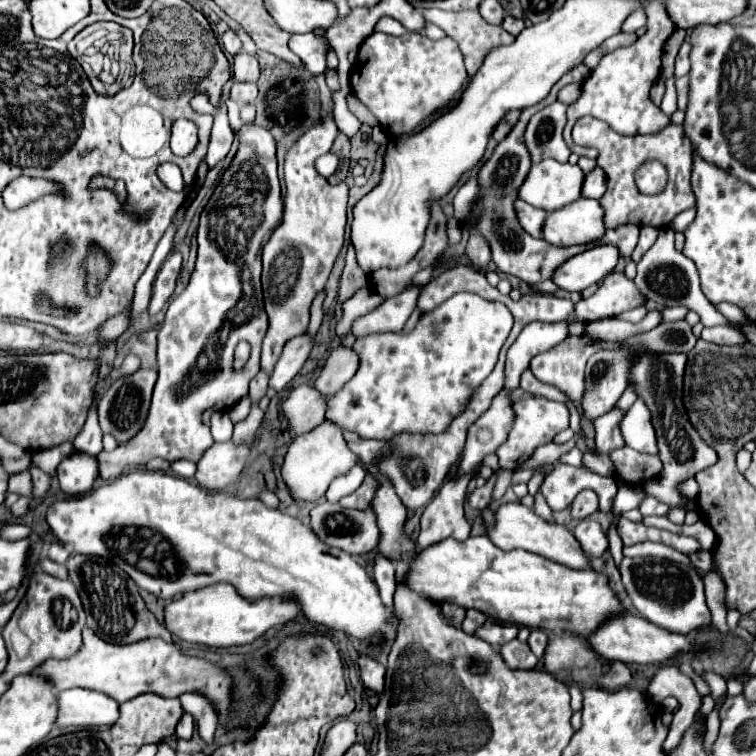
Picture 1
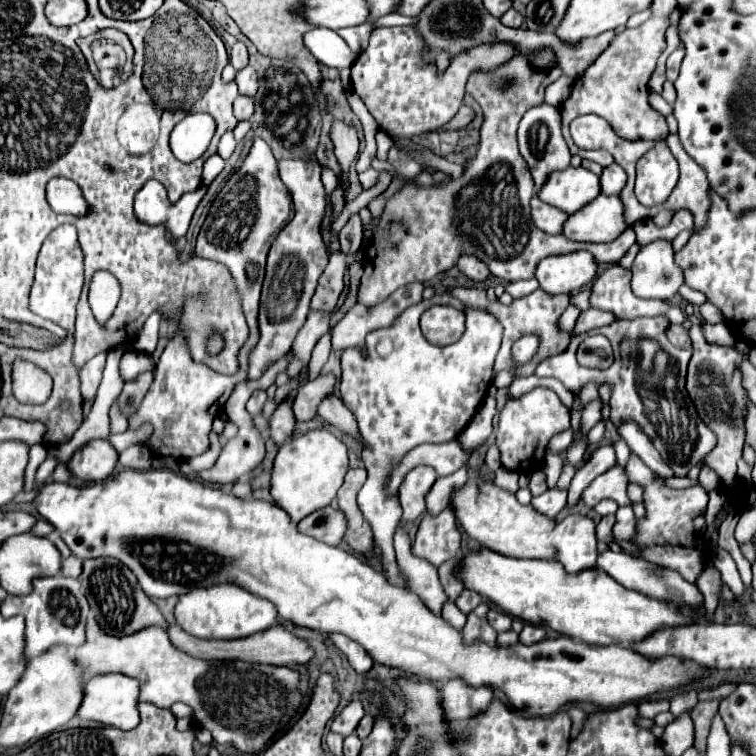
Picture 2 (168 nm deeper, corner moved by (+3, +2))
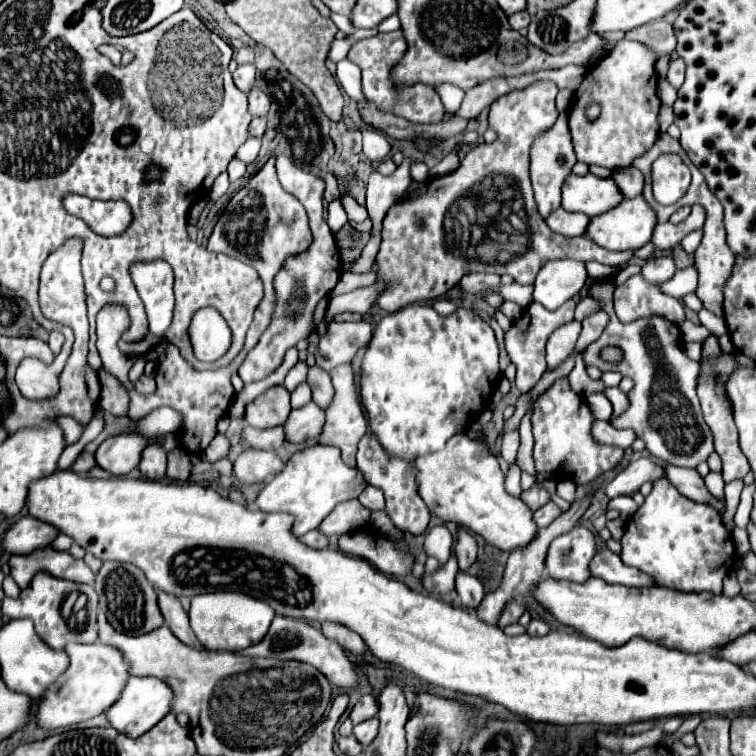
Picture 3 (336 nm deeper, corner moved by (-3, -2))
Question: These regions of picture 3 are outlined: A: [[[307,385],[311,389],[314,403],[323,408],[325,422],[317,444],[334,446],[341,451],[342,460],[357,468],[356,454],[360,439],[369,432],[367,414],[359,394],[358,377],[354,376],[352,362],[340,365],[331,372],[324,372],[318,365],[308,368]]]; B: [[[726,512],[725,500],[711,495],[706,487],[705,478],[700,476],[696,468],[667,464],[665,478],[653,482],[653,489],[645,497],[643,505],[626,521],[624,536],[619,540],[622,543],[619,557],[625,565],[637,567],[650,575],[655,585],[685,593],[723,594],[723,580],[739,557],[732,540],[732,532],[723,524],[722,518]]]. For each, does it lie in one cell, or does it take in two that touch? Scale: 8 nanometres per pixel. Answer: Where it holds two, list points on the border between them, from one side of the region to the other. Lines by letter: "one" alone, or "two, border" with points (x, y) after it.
A: two, border (329, 372), (334, 392), (331, 401), (323, 408)
B: two, border (665, 478), (691, 500), (708, 504), (721, 518)

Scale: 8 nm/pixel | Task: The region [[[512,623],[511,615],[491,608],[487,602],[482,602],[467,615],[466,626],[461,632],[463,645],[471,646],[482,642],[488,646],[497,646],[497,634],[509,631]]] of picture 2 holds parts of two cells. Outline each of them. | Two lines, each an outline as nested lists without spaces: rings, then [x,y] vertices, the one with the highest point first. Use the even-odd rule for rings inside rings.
[[[482,602],[478,608],[467,615],[466,626],[461,632],[463,645],[471,646],[482,642],[488,646],[497,646],[496,631],[490,627],[486,617],[490,608],[490,604]]]
[[[490,608],[489,611],[487,611],[486,617],[490,627],[496,631],[496,634],[509,631],[513,623],[513,617],[511,615],[494,608]]]

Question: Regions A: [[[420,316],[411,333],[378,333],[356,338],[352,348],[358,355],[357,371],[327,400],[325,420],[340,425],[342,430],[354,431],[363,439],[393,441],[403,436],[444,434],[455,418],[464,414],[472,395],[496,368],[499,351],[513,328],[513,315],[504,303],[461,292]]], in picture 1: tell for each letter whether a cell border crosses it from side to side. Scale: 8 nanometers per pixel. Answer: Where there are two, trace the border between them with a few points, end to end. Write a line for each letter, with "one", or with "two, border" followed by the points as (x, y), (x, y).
A: one

